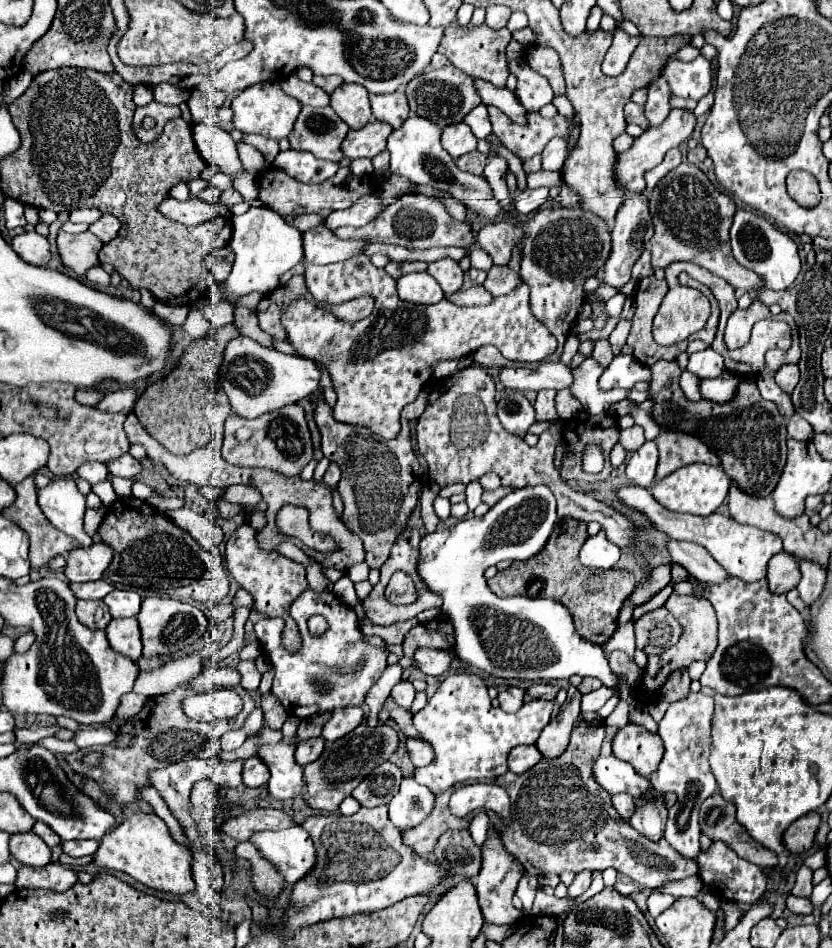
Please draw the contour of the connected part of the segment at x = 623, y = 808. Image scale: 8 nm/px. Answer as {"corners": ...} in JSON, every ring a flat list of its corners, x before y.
{"corners":[[614,794,614,796,612,796,612,804,614,804,614,808,618,810,618,814,620,814,624,820,628,820,628,818,634,814,634,808,636,808,634,798,632,798,630,794]]}

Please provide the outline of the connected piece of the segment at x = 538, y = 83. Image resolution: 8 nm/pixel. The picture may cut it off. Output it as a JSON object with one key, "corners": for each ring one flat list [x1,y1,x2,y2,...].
{"corners":[[524,58,512,60,508,68,518,78,514,92,526,110,540,110,542,106,552,102,554,92,550,84,546,84,546,80,542,80,542,76,538,76,538,72,534,72]]}

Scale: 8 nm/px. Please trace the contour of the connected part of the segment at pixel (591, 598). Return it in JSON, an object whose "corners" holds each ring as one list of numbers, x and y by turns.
{"corners":[[574,518,558,520,546,546,536,556,512,562,510,568,490,578,490,590,500,598,518,594,530,598,552,598,570,610,578,636,592,644,604,644,614,634,618,624,618,610,630,592,634,592,636,580,628,570,592,570,582,566,578,562,578,550,586,538,588,534,584,522]]}

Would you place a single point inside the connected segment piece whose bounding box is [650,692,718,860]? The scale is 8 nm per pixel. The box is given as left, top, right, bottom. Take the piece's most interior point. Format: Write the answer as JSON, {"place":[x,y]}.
{"place":[686,728]}

